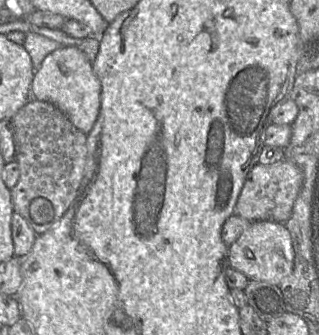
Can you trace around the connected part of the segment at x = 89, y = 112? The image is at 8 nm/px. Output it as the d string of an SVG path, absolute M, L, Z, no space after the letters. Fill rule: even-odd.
M61 46L48 54L34 73L32 98L53 103L78 130L88 135L100 112L101 83L83 51L76 46Z

